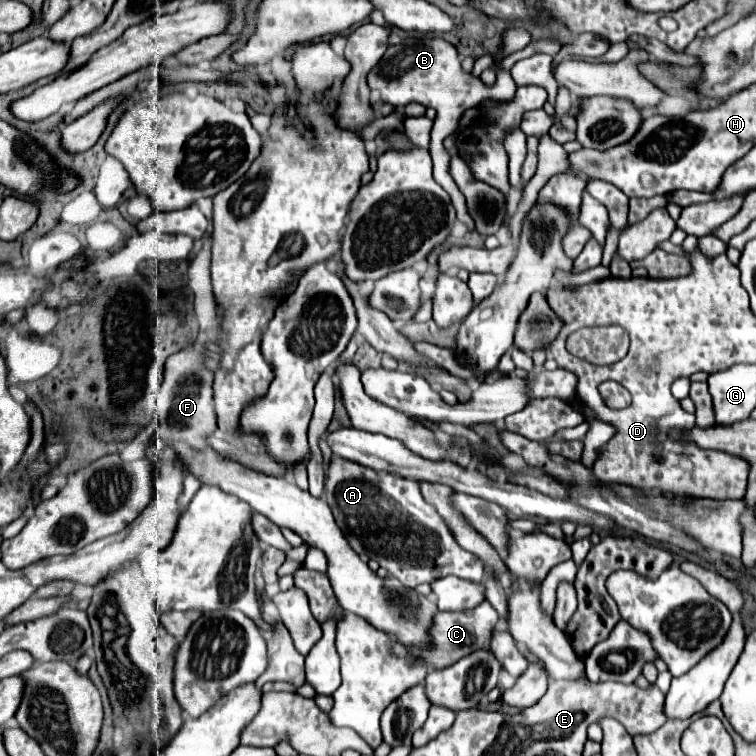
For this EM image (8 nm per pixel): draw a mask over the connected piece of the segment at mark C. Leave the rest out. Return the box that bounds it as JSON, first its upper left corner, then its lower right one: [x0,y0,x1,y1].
[408,600,498,668]

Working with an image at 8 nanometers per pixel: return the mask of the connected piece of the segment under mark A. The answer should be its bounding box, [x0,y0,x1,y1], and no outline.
[326,458,482,588]

